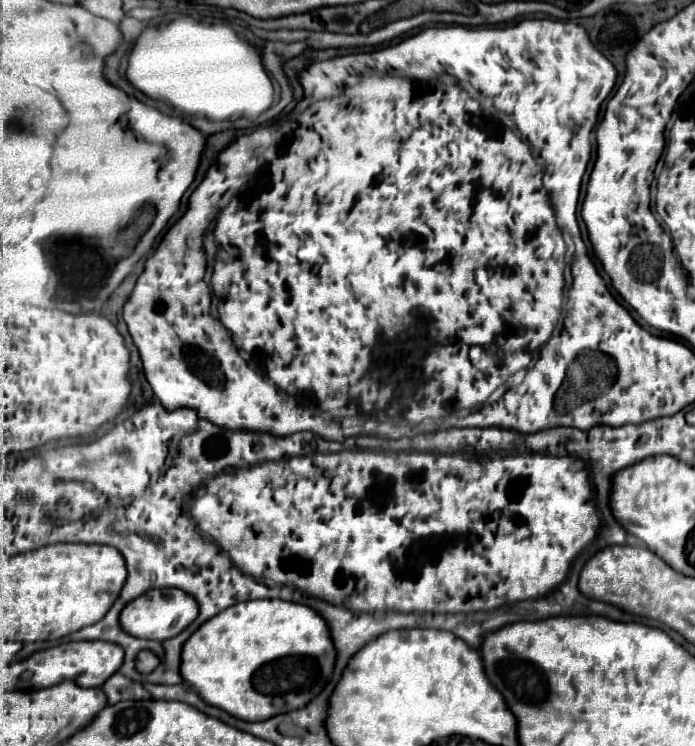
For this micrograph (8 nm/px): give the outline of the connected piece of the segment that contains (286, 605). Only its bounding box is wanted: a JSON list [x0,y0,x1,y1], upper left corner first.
[181,600,335,722]

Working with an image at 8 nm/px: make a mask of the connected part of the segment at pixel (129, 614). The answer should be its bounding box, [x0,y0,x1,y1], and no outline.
[119,588,199,642]

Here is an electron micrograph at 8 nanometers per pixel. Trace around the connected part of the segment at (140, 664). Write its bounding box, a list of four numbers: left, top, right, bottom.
[137,650,161,676]

